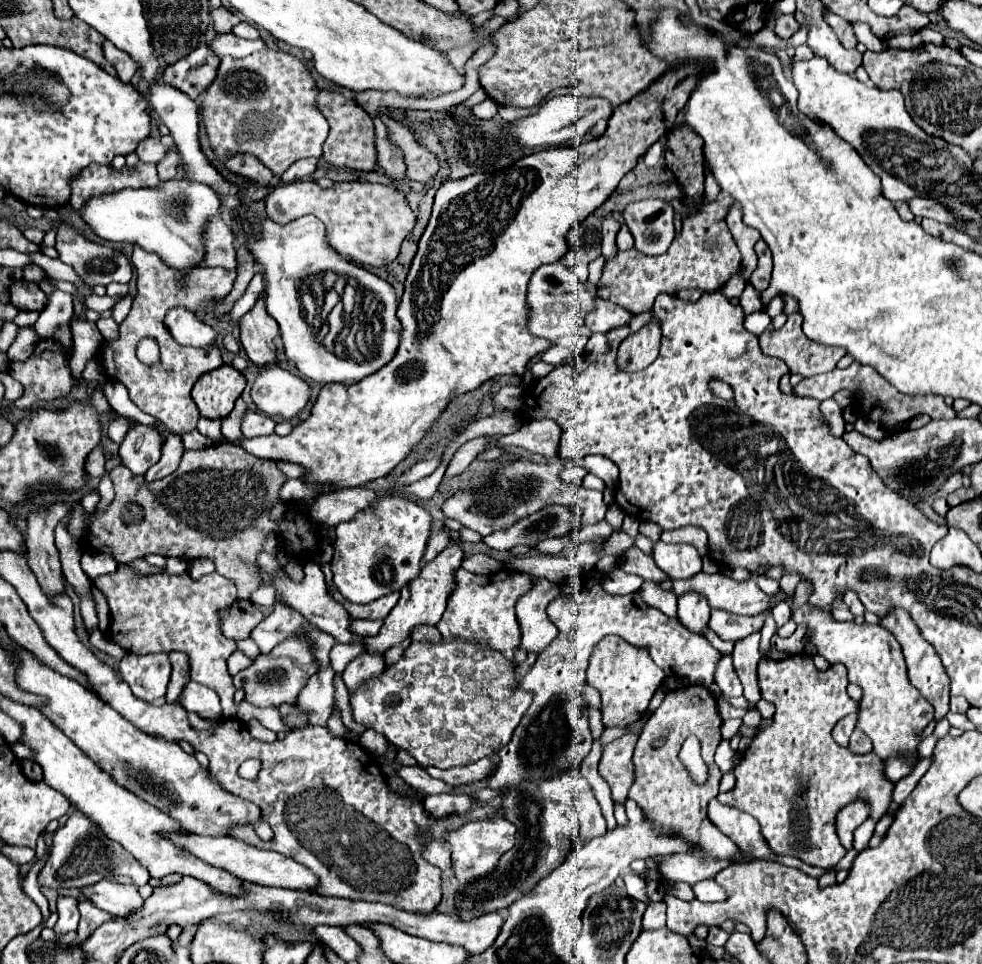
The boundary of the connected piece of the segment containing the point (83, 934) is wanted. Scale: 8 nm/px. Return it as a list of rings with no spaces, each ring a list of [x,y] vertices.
[[[84,900],[80,902],[80,928],[78,928],[78,934],[80,934],[80,940],[86,940],[92,936],[92,932],[102,926],[104,922],[110,922],[110,920],[116,920],[116,916],[96,908],[90,900]]]

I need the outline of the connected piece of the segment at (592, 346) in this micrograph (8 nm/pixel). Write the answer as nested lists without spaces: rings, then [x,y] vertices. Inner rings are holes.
[[[592,334],[588,344],[586,344],[586,352],[608,352],[608,342],[604,334]]]

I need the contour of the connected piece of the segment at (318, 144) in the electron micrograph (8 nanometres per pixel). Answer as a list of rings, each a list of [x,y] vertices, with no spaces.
[[[262,50],[250,54],[244,60],[222,60],[218,68],[218,76],[212,82],[212,86],[204,92],[204,102],[202,102],[202,120],[206,124],[212,148],[222,160],[226,160],[234,152],[254,154],[276,176],[282,176],[286,168],[296,160],[310,156],[318,158],[322,154],[322,144],[328,136],[328,122],[314,108],[316,90],[318,88],[310,72],[304,68],[304,64],[284,52]]]

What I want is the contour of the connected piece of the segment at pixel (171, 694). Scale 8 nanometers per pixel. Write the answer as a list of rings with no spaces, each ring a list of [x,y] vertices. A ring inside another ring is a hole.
[[[170,652],[168,656],[172,662],[172,676],[166,692],[166,702],[172,704],[180,696],[180,688],[184,688],[184,684],[188,682],[188,656],[184,656],[182,652]]]

